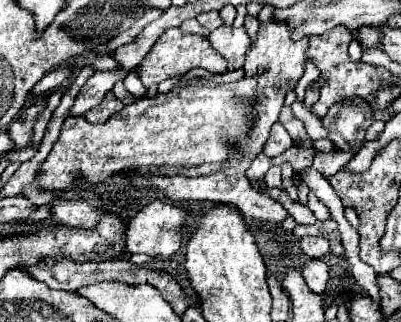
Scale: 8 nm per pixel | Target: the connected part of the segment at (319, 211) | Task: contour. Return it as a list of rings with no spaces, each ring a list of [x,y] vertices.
[[[313,191],[309,193],[307,207],[315,213],[315,217],[317,217],[317,219],[323,219],[323,221],[325,221],[325,219],[329,219],[329,209],[327,209],[327,207],[325,207],[317,197],[315,197],[315,193],[313,193]]]

